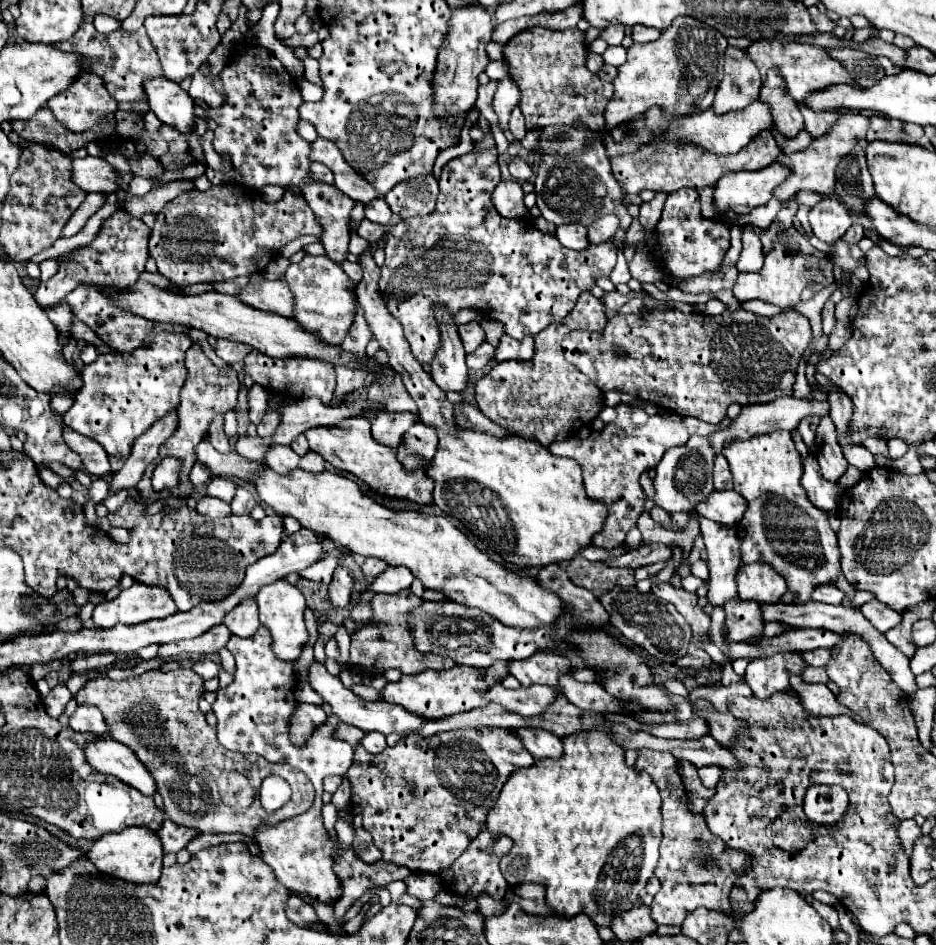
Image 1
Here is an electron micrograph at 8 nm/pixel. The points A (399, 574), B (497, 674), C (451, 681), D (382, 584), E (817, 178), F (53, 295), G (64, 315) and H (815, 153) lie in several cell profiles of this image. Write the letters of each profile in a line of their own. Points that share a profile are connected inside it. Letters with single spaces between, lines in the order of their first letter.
A D
B
C
E H
F
G

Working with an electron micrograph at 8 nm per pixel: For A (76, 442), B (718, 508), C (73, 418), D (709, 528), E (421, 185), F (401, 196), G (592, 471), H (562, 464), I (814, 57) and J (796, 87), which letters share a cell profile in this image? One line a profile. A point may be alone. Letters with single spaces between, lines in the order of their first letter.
A
B
C
D
E F
G
H
I J

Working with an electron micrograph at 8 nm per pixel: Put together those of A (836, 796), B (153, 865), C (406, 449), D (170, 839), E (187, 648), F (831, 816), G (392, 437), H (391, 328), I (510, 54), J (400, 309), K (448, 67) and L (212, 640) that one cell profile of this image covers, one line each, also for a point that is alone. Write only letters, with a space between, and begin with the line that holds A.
A F
B
C
D
E L
G
H
I
J
K

